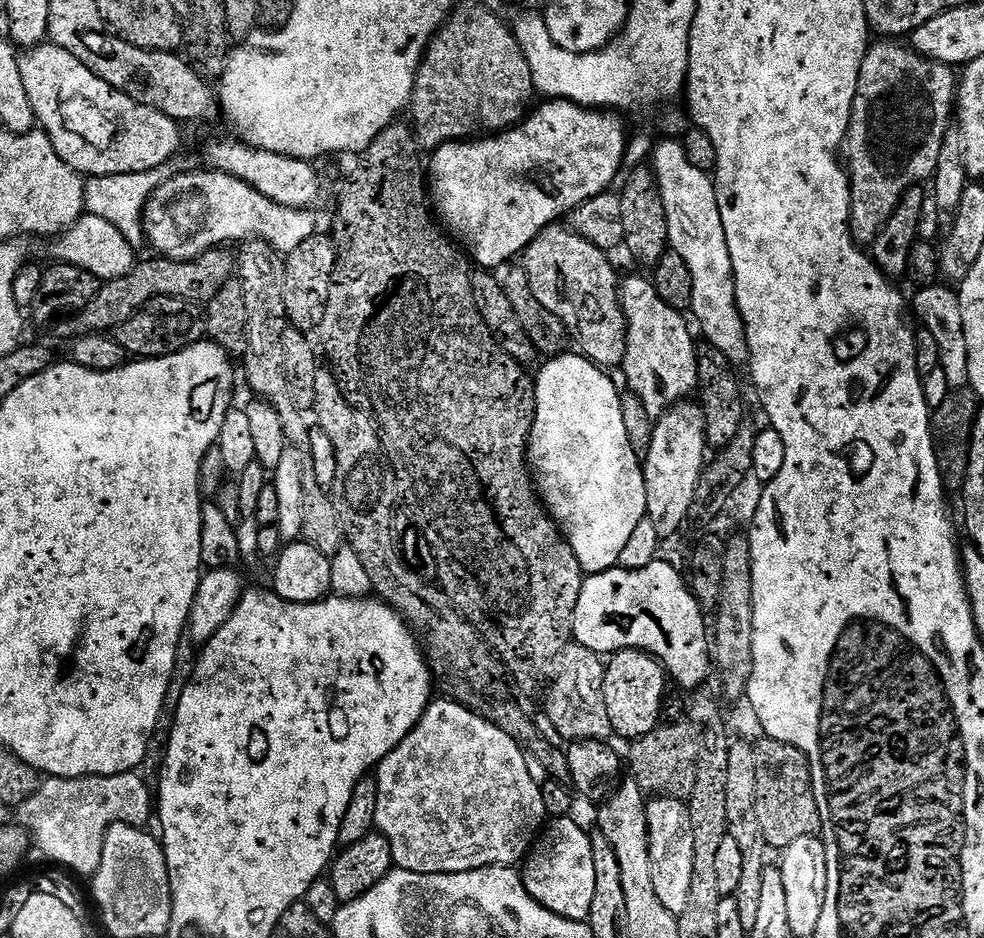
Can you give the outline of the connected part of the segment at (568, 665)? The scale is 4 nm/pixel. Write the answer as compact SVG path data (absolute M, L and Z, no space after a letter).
M569 642L564 647L554 679L547 689L549 692L546 712L565 742L580 740L608 742L613 739L612 723L610 714L606 710L606 698L604 697L605 667L601 653L575 642Z

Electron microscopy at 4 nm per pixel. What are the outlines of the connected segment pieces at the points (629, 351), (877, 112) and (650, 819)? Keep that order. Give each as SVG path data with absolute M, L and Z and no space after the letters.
M647 275L624 276L619 285L619 296L627 328L622 363L624 380L628 383L626 388L638 398L642 398L646 414L659 418L668 409L687 401L691 392L693 395L697 391L700 382L698 347L696 348L695 342L692 341L693 329L681 313L666 306L666 302L658 298L656 285Z
M900 42L880 43L884 44L873 43L864 55L846 137L846 171L852 186L852 239L860 246L875 242L906 190L923 185L936 175L938 154L942 154L951 125L948 123L954 120L954 105L958 100L958 76L952 73L953 65L919 56L912 47L903 48Z
M656 796L647 801L646 822L650 838L650 866L654 870L654 891L662 906L679 917L690 901L690 888L694 879L694 826L688 805L674 796Z

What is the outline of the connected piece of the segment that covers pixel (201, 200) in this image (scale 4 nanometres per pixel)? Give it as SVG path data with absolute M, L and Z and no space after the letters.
M207 170L208 172L192 172L189 176L176 176L164 181L153 192L144 207L144 234L147 243L157 248L159 255L165 260L197 260L202 253L211 248L228 246L231 240L247 242L249 240L265 240L274 251L287 254L298 250L306 238L317 235L315 211L307 208L287 208L278 206L278 202L270 202L258 190L251 188L225 172Z

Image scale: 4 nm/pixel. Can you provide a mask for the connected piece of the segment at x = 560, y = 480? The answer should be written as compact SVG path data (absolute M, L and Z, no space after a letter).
M573 354L556 355L545 359L540 373L535 373L534 383L536 385L536 417L532 423L532 434L528 438L528 455L526 457L530 465L530 475L534 481L534 487L548 513L556 521L561 532L564 533L569 546L574 550L581 568L585 573L605 572L617 567L620 563L620 555L630 542L638 522L646 519L648 507L646 506L646 482L644 481L644 466L641 457L630 446L630 438L626 438L626 426L622 422L622 406L620 398L621 389L616 389L616 384L611 380L609 373L603 367L597 367L584 355Z

